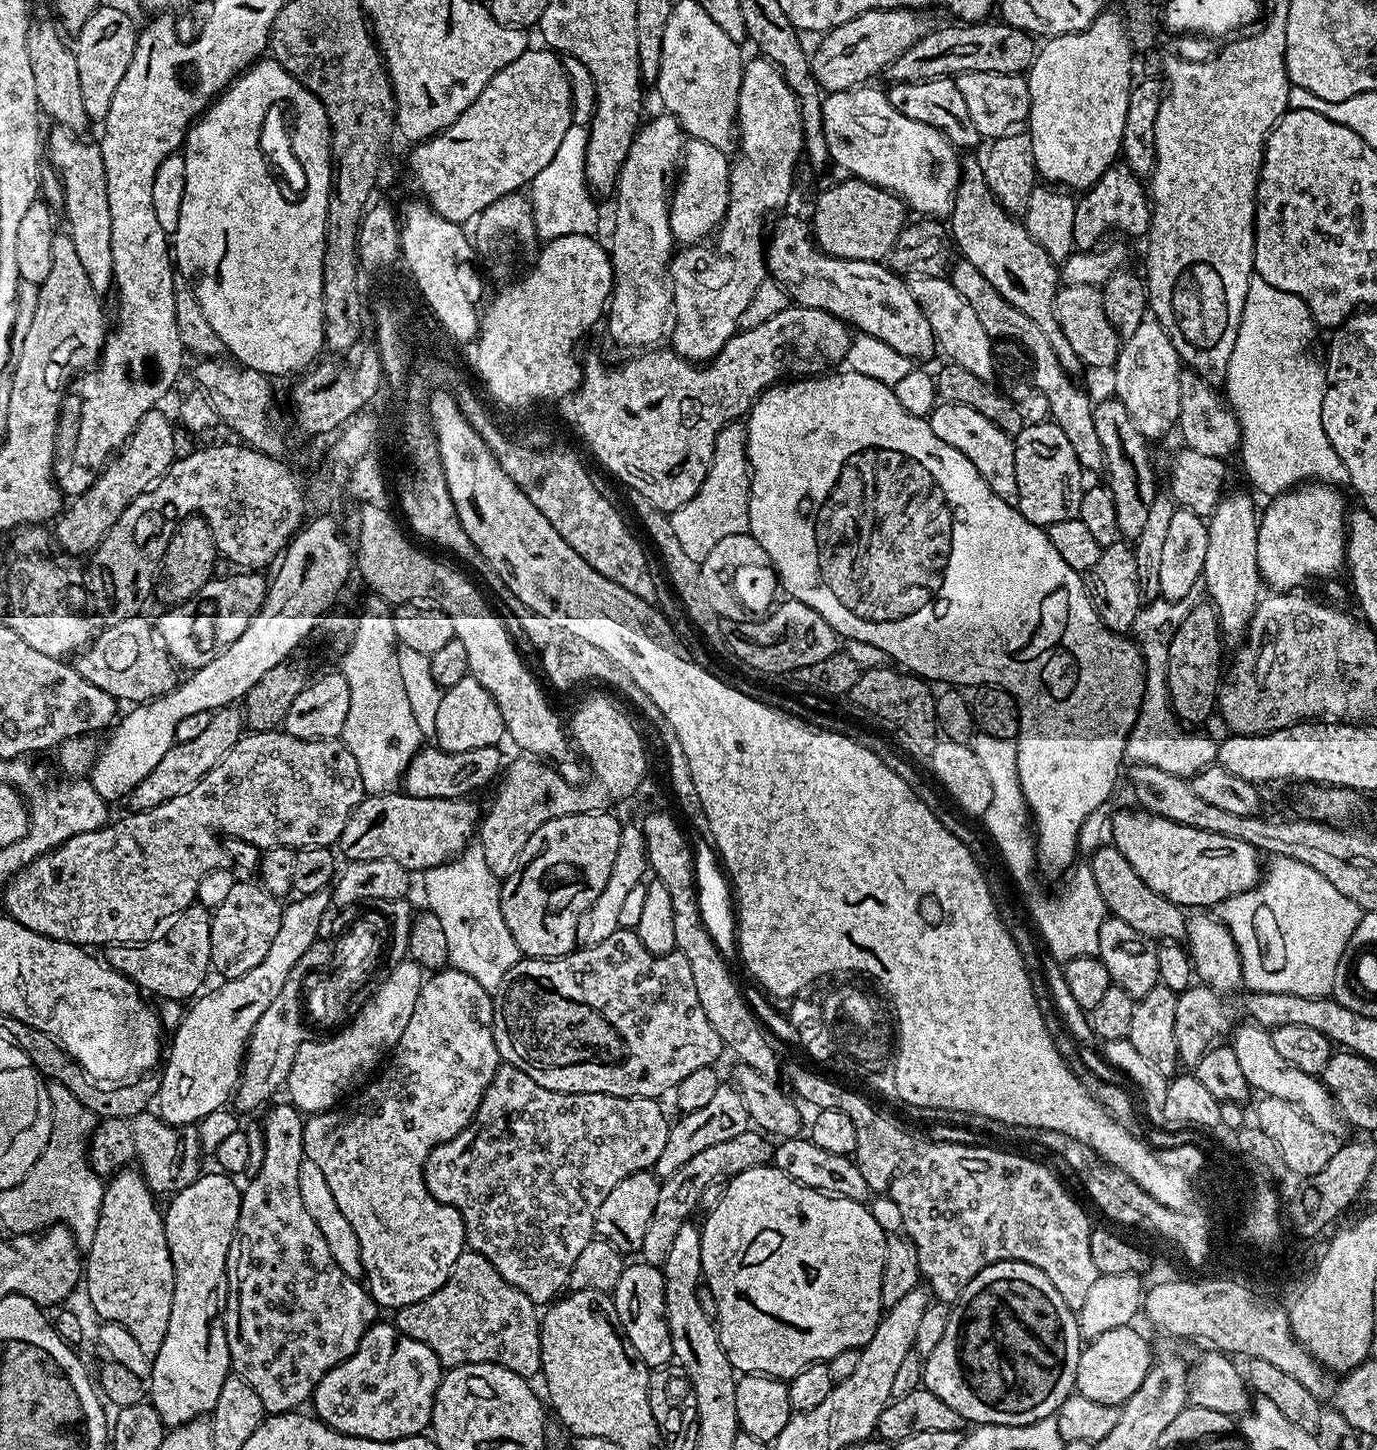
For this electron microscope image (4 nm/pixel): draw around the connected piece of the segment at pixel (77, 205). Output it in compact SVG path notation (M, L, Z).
M56 126L46 136L46 152L52 155L51 167L60 178L64 216L68 219L66 234L74 242L74 250L86 269L86 278L98 294L111 293L114 285L114 258L110 254L110 194L106 194L106 166L102 162L99 143L87 144L79 135Z

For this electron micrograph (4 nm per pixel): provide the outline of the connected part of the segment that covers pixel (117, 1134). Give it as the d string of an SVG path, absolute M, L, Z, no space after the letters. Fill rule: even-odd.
M152 1110L130 1118L101 1119L88 1141L88 1162L97 1176L108 1178L122 1168L135 1165L154 1194L175 1194L193 1184L202 1174L200 1156L200 1134L195 1127L188 1126L181 1131Z

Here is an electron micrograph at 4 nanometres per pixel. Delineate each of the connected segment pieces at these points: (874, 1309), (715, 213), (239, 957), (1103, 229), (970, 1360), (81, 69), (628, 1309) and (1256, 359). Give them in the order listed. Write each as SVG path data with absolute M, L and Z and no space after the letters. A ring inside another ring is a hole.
M765 1166L754 1170L742 1170L742 1174L731 1177L723 1185L724 1193L714 1206L703 1217L704 1224L700 1228L700 1241L702 1242L702 1280L706 1285L706 1292L712 1295L716 1303L714 1316L718 1321L718 1331L722 1350L726 1350L726 1358L730 1358L732 1367L740 1374L755 1374L757 1376L774 1376L778 1380L789 1381L794 1374L798 1374L806 1366L833 1360L842 1350L851 1348L863 1349L870 1342L874 1330L880 1325L882 1305L882 1266L886 1258L886 1242L888 1236L875 1221L871 1207L867 1203L842 1198L841 1196L827 1196L813 1188L802 1186L794 1182L782 1170L775 1166Z
M689 137L684 143L682 169L673 185L668 207L668 221L673 239L691 246L701 243L724 220L729 206L729 174L731 161L727 153L701 139Z
M237 882L230 895L212 912L210 926L210 958L211 971L220 975L224 980L242 978L262 958L270 946L274 946L274 937L278 934L282 904L277 897L270 895L259 883L244 884Z
M1113 162L1098 178L1098 182L1093 184L1077 199L1076 209L1074 210L1074 242L1076 248L1082 252L1093 251L1096 244L1107 232L1125 232L1128 236L1147 237L1148 228L1152 224L1152 201L1149 189L1145 181L1130 170L1130 166L1123 162Z
M1021 1260L986 1266L964 1287L948 1317L942 1342L923 1361L923 1387L929 1388L950 1410L958 1410L969 1425L1022 1426L1055 1416L1066 1397L1073 1395L1082 1347L1077 1313L1054 1290L1054 1282L1040 1268Z
M101 6L86 18L86 26L78 28L81 36L80 45L74 51L78 62L78 78L82 82L82 103L86 106L89 121L103 121L104 115L110 110L110 98L114 98L114 90L118 90L118 82L126 74L126 66L130 66L132 48L127 40L128 27L132 20L120 8ZM112 36L112 44L99 44L100 39L108 40Z
M629 1263L622 1270L622 1278L618 1278L618 1286L612 1289L610 1295L618 1310L620 1331L624 1333L629 1348L636 1351L636 1357L652 1370L660 1370L671 1365L674 1357L670 1326L666 1318L663 1271L655 1264Z
M1259 278L1249 282L1238 326L1238 338L1234 342L1234 350L1230 350L1230 362L1222 388L1227 403L1240 423L1238 457L1244 463L1244 472L1248 475L1249 482L1264 498L1278 496L1305 482L1327 482L1340 486L1348 479L1342 458L1338 458L1334 446L1330 446L1330 438L1326 438L1326 430L1322 430L1325 365L1308 356L1308 347L1312 344L1312 328L1314 329L1314 321L1302 298L1278 290L1270 286L1270 282Z

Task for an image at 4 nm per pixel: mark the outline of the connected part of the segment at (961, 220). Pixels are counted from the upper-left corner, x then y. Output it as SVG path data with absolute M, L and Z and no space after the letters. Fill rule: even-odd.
M979 163L963 169L952 206L950 236L959 255L968 260L970 266L978 266L986 282L990 282L990 286L994 286L994 290L998 290L998 294L1010 302L1010 306L1022 310L1022 314L1031 318L1042 329L1042 334L1050 338L1050 346L1054 348L1054 354L1058 356L1065 373L1076 374L1076 371L1081 371L1078 354L1074 354L1070 342L1066 342L1066 334L1062 334L1056 317L1056 293L1062 287L1057 261L1052 260L1046 250L1042 250L1042 246L1030 238L1023 223L994 198Z

